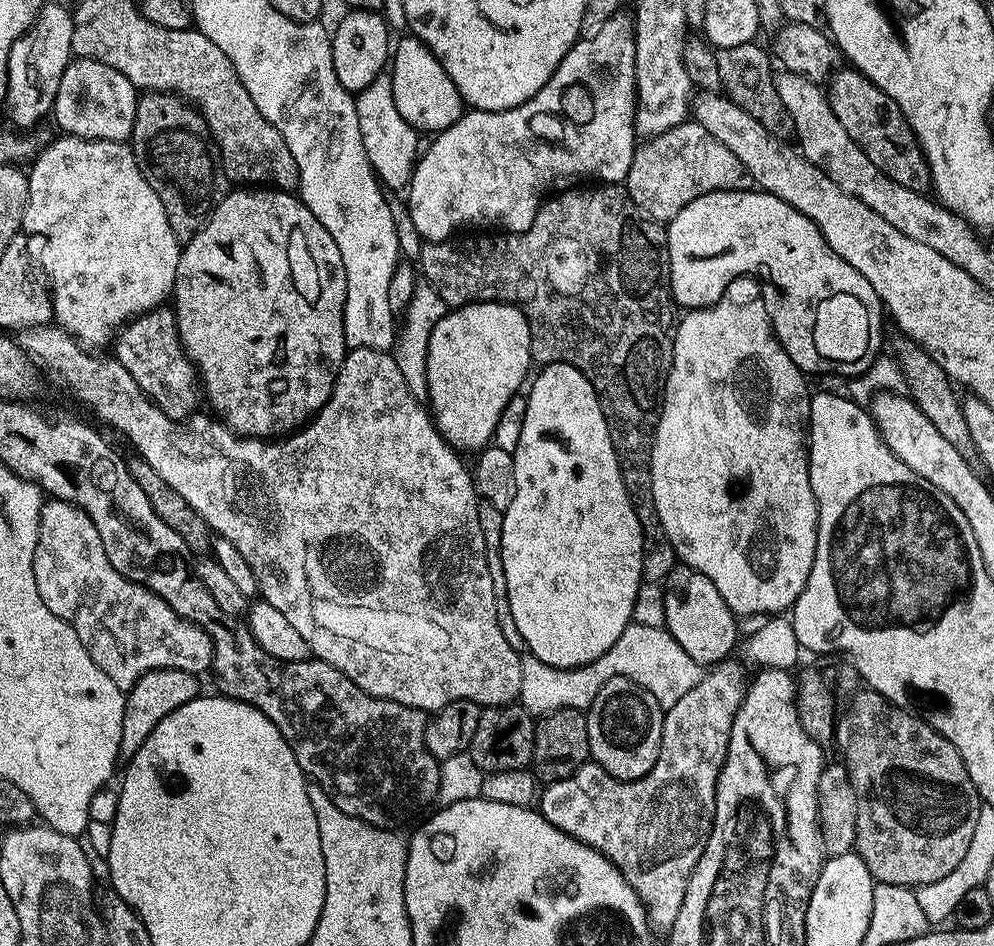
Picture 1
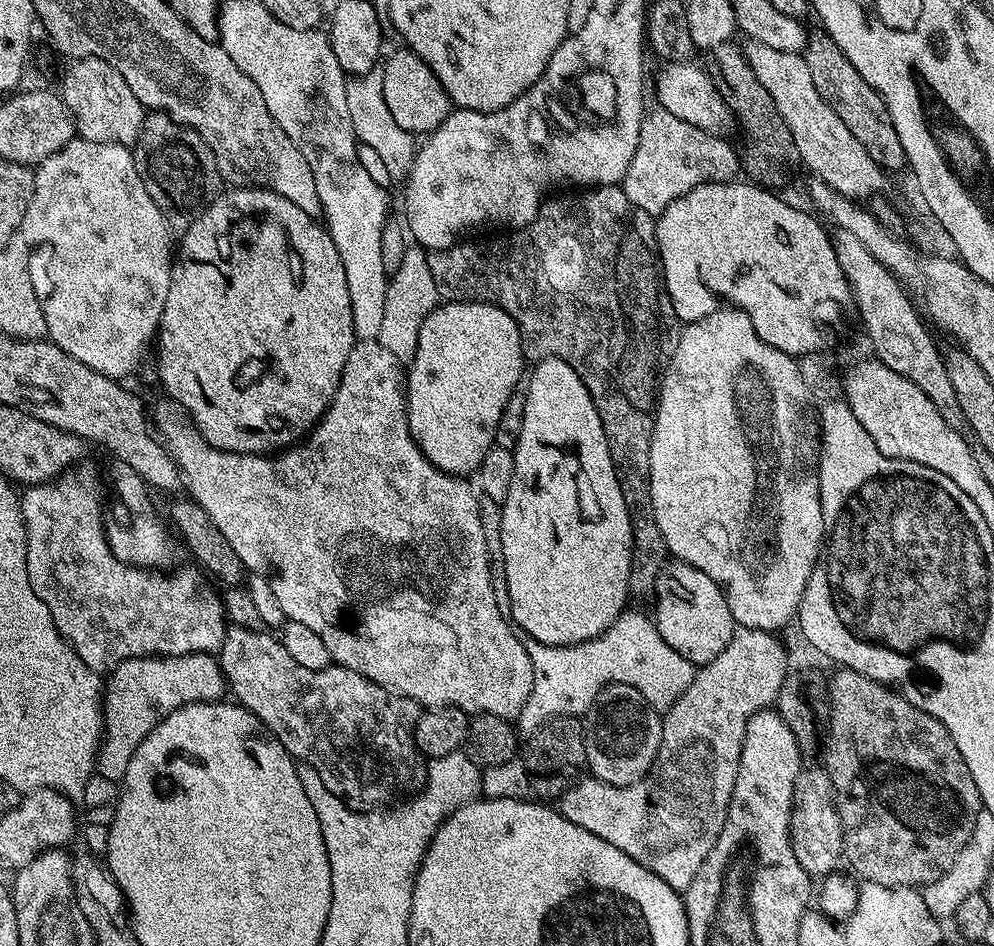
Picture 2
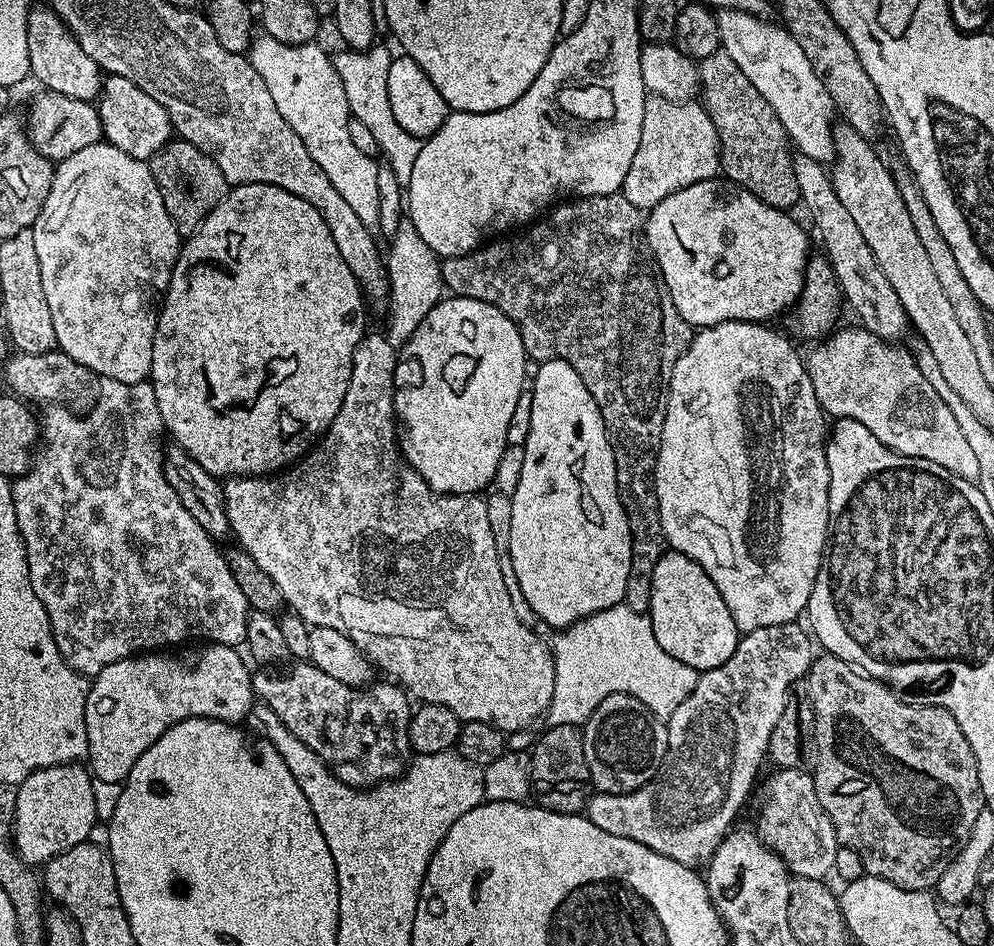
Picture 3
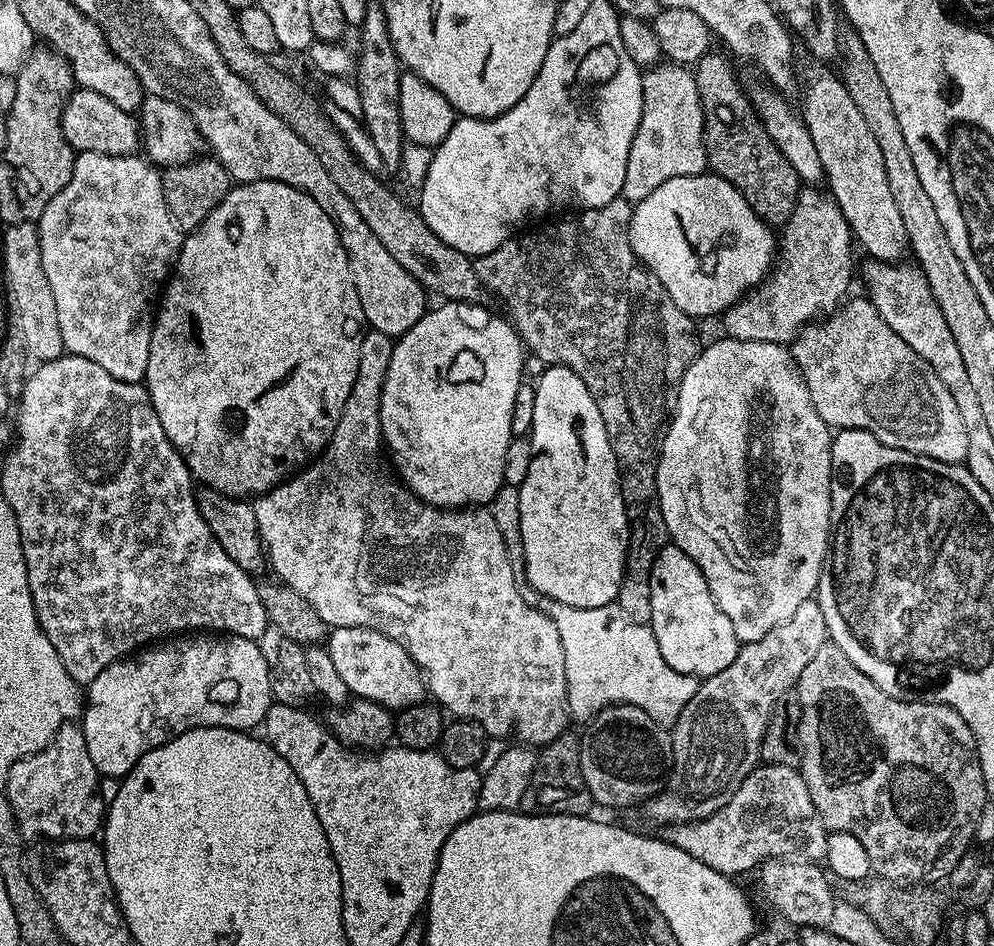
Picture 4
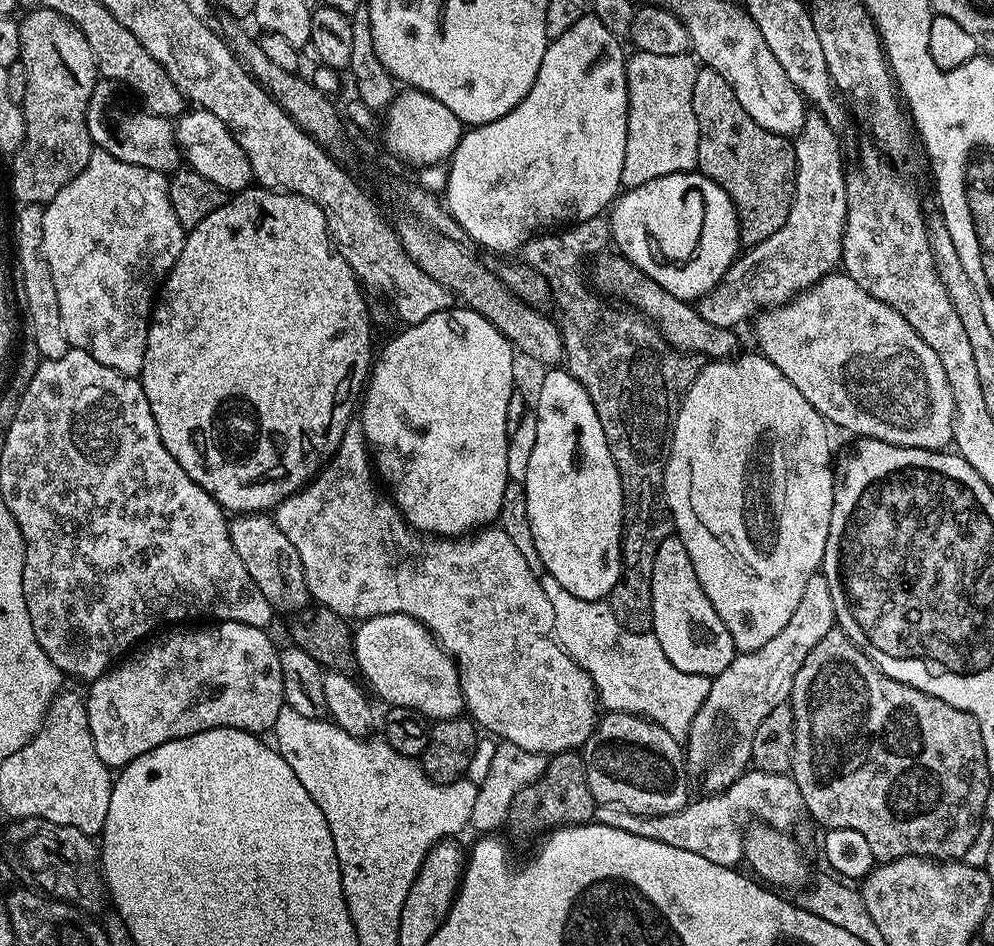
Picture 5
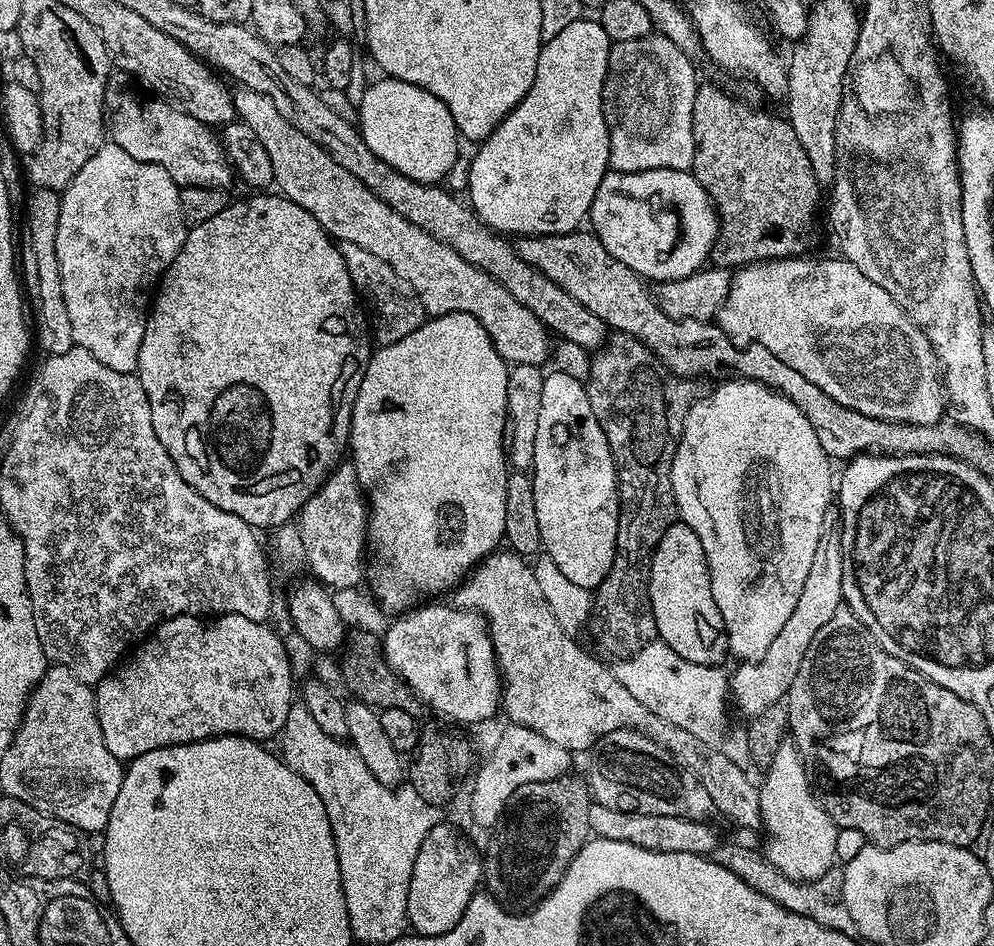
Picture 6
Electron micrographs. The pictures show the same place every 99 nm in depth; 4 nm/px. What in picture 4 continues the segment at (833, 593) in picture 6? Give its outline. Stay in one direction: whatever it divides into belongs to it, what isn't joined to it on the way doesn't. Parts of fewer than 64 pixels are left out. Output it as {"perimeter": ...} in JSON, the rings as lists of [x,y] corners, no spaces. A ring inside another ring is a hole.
{"perimeter":[[[816,599],[802,602],[792,617],[786,618],[782,626],[775,632],[765,634],[754,642],[743,645],[740,653],[726,666],[726,670],[718,670],[718,674],[700,680],[700,688],[686,702],[686,710],[677,718],[670,729],[672,771],[668,774],[668,783],[657,796],[643,805],[642,811],[659,826],[669,824],[688,824],[691,820],[703,820],[714,814],[742,786],[742,782],[761,763],[760,747],[766,734],[766,726],[770,722],[776,704],[783,696],[795,689],[796,679],[812,663],[814,654],[829,643],[826,620],[822,618],[820,603]]]}

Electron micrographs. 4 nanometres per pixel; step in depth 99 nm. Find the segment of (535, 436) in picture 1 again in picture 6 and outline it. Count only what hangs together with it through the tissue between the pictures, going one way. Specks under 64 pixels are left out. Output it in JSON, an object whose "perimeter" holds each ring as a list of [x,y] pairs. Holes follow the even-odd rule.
{"perimeter":[[[552,370],[543,377],[538,436],[534,439],[534,458],[530,469],[534,486],[534,510],[538,514],[538,530],[543,551],[578,586],[594,590],[604,581],[612,568],[618,534],[618,506],[616,492],[616,464],[608,445],[608,434],[602,430],[594,410],[590,410],[588,389],[569,375]]]}

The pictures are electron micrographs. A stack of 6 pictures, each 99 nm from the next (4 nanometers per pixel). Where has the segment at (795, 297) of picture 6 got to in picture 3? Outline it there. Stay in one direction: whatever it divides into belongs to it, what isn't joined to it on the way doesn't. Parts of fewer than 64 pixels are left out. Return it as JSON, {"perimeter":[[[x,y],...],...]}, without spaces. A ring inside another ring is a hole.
{"perimeter":[[[863,326],[855,327],[841,327],[833,331],[806,356],[808,377],[814,386],[814,394],[820,407],[829,417],[862,422],[862,426],[866,426],[866,430],[870,430],[874,438],[878,438],[878,442],[894,449],[898,454],[929,460],[942,466],[942,470],[950,470],[950,474],[958,474],[958,478],[975,482],[978,478],[976,455],[966,443],[954,414],[950,414],[950,406],[946,406],[946,402],[938,398],[934,386],[930,386],[930,382],[922,378],[922,370],[918,370],[915,355],[899,343],[878,338]]]}

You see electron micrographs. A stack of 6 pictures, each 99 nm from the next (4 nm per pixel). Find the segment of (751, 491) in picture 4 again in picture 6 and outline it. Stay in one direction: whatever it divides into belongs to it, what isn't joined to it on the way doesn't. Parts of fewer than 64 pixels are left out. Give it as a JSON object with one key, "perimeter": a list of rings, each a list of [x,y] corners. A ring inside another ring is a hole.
{"perimeter":[[[728,378],[717,384],[720,385],[709,396],[701,395],[688,412],[672,463],[672,489],[679,519],[690,526],[694,534],[698,534],[698,542],[702,542],[710,574],[710,594],[714,594],[714,606],[718,606],[718,614],[722,614],[722,622],[726,626],[729,653],[733,657],[736,655],[737,661],[755,662],[764,657],[766,650],[770,650],[770,642],[778,638],[778,630],[786,626],[790,614],[794,614],[794,606],[798,606],[800,587],[806,583],[806,574],[810,574],[810,562],[814,562],[814,550],[818,550],[818,538],[822,534],[826,510],[834,500],[834,464],[822,450],[822,442],[818,442],[818,434],[814,434],[810,418],[806,418],[806,414],[802,414],[802,410],[798,410],[798,406],[790,402],[790,398],[786,398],[781,392],[773,392],[757,380]]]}

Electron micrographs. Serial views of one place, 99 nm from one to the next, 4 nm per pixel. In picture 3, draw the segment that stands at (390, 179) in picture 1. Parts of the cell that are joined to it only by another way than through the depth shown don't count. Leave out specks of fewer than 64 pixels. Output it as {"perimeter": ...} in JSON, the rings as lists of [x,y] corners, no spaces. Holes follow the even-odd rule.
{"perimeter":[[[379,46],[343,51],[332,56],[332,65],[334,70],[338,70],[338,78],[342,78],[342,90],[346,90],[351,119],[357,125],[360,123],[372,135],[373,142],[380,147],[380,152],[384,155],[381,156],[383,163],[388,164],[390,170],[394,170],[394,178],[398,178],[400,185],[407,186],[422,140],[421,137],[402,130],[402,126],[398,126],[398,118],[394,118],[394,110],[390,110],[388,71],[393,53]]]}

